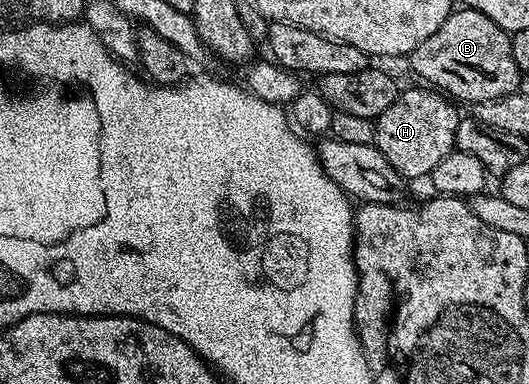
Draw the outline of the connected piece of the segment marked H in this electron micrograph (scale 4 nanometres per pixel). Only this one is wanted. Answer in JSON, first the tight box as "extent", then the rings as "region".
{"extent":[374,86,462,181],"region":[[[416,86],[420,87],[412,87],[409,91],[401,90],[394,105],[390,105],[390,109],[386,109],[386,113],[382,113],[374,120],[376,125],[374,145],[380,150],[382,157],[386,157],[386,161],[390,161],[390,165],[394,165],[394,169],[404,181],[420,179],[423,175],[424,178],[431,176],[434,165],[438,165],[438,161],[442,161],[442,157],[446,157],[454,150],[458,125],[462,118],[461,112],[456,112],[457,104],[451,98],[445,97],[441,92],[429,89],[427,86]]]}

